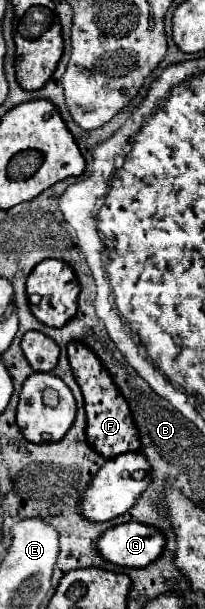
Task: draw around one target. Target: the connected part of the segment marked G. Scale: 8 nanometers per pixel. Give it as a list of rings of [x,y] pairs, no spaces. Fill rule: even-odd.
[[[128,521],[108,529],[98,539],[102,557],[124,567],[146,567],[156,561],[166,547],[166,537],[158,527]]]

